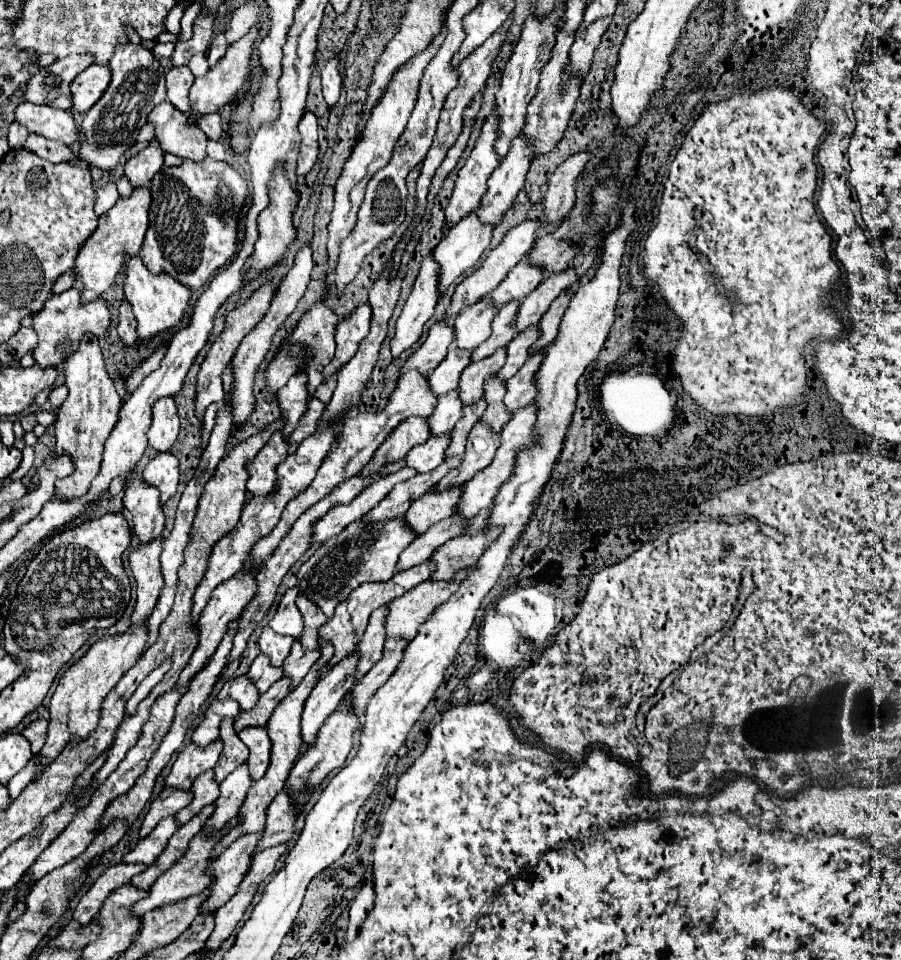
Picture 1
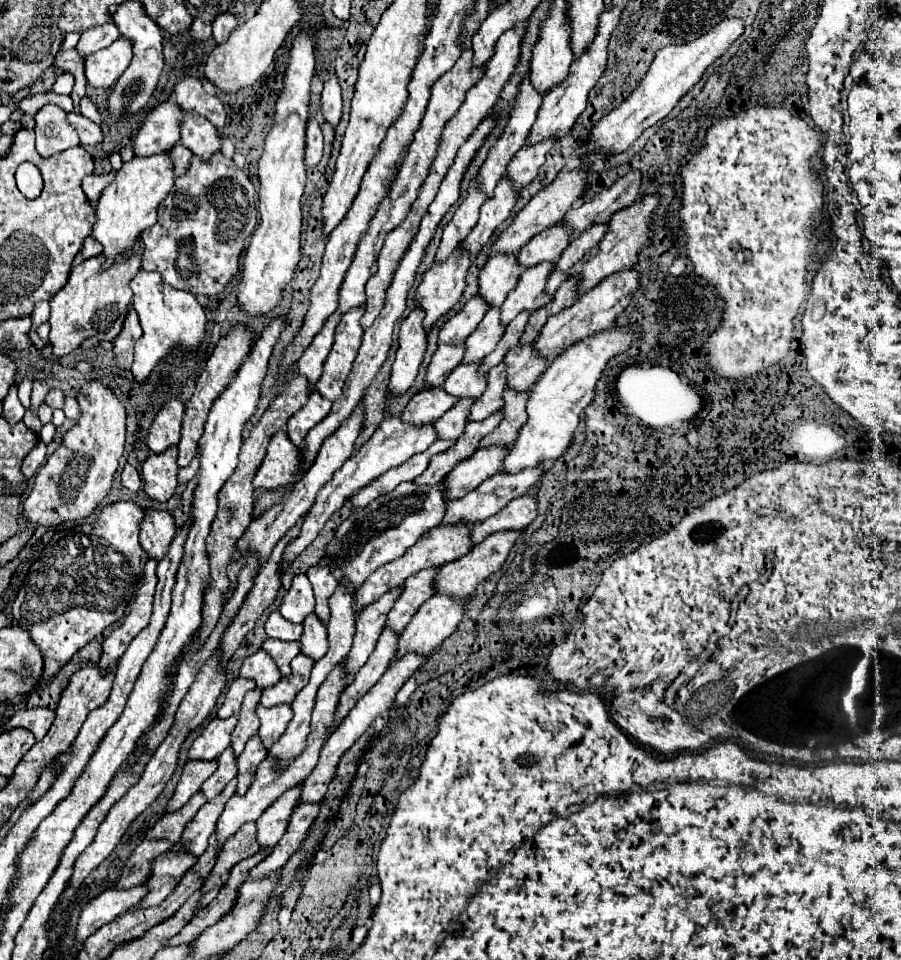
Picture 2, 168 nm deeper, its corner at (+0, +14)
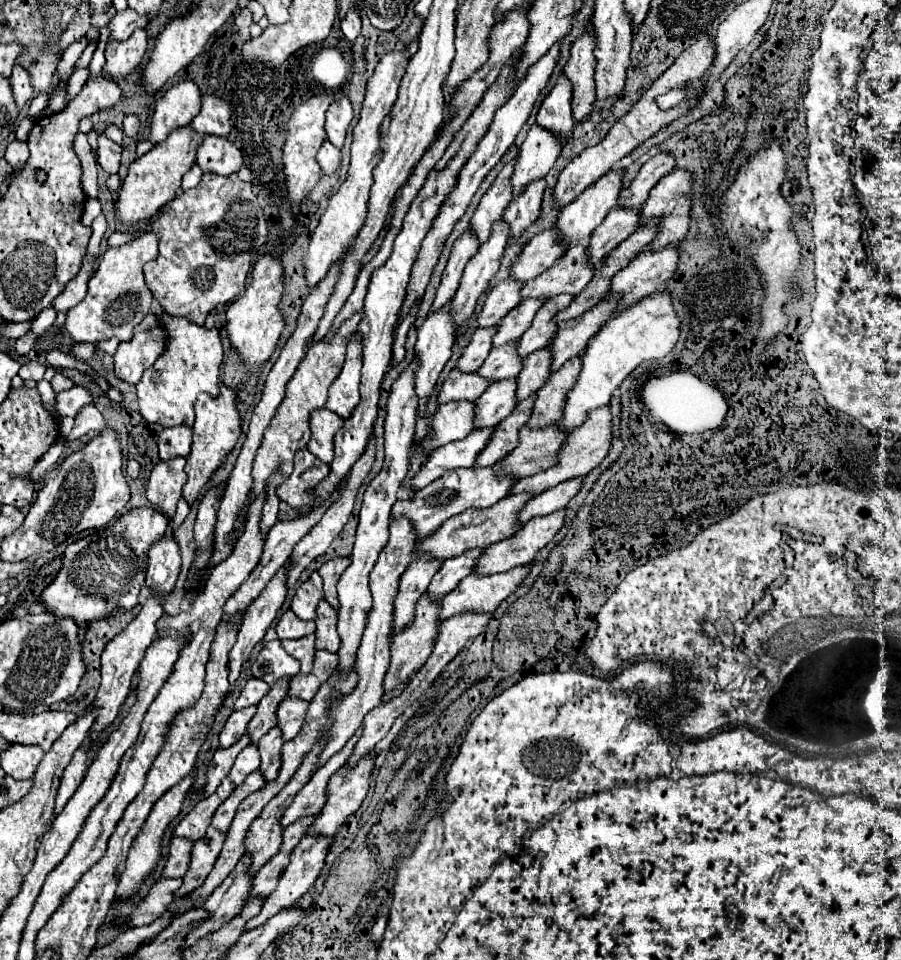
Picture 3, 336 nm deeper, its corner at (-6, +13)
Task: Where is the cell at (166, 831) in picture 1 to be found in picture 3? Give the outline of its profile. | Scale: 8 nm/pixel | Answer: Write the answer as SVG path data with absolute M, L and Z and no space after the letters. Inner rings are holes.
M226 777L226 779L220 783L220 787L218 787L218 791L216 791L214 795L206 797L204 801L200 801L200 803L174 827L174 835L176 835L176 837L188 837L188 839L192 839L192 841L202 839L202 837L206 835L206 829L208 829L210 821L212 821L212 815L216 813L216 809L220 807L220 803L224 803L224 801L230 797L230 793L232 793L234 789L236 789L236 785Z

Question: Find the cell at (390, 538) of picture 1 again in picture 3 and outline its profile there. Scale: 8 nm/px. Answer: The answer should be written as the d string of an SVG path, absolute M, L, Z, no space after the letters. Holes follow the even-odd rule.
M476 467L476 471L456 469L456 471L450 471L448 475L432 481L424 489L418 489L412 499L396 501L392 515L394 517L408 515L408 519L416 527L416 533L420 537L426 537L426 535L434 533L446 519L450 519L454 515L460 515L472 507L480 507L480 509L492 507L500 499L508 497L508 487L512 487L512 483L516 483L516 479L504 479L504 477L496 475L496 471L492 471L492 467Z

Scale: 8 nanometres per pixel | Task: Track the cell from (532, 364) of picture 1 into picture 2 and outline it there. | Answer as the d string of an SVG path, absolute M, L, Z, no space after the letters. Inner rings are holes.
M620 270L620 272L604 278L590 292L582 294L576 304L572 304L570 308L564 308L562 312L548 318L548 322L544 324L544 328L540 330L540 334L534 340L534 350L542 358L554 360L558 354L562 354L572 344L576 344L576 342L580 342L580 340L584 340L588 336L594 336L598 332L610 330L614 326L616 316L628 306L632 294L636 292L638 278L640 278L640 274L636 270Z

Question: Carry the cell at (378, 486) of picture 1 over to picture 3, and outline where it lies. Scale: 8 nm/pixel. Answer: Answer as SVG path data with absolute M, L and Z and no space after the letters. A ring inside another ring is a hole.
M484 427L484 431L472 431L466 439L452 441L432 451L428 461L422 465L420 473L412 479L412 487L426 487L428 483L458 467L472 467L476 455L480 455L484 443L488 443L488 435L492 435L492 427Z

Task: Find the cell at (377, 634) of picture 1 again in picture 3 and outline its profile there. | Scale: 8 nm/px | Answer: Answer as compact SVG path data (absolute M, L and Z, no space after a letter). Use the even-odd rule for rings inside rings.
M476 549L476 551L466 551L464 555L456 555L452 559L446 559L442 569L434 575L428 593L432 599L440 599L446 593L450 593L452 589L456 589L456 585L472 573L472 567L476 567L476 559L480 559L480 555L484 553L484 549Z

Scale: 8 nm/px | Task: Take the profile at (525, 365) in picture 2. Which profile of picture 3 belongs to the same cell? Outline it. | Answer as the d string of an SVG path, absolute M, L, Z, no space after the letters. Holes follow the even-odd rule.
M604 299L584 315L562 323L556 337L550 343L554 355L552 371L556 371L556 367L562 367L574 355L580 355L580 351L584 351L584 347L588 345L588 339L592 339L592 335L600 331L600 325L604 325L606 319L614 315L616 315L616 303L612 303L612 299Z

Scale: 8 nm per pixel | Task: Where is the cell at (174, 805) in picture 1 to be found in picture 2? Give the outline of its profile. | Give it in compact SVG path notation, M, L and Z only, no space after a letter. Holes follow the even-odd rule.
M200 760L200 762L190 762L190 764L186 764L184 770L182 770L180 780L178 780L178 784L176 784L176 790L174 790L172 798L168 800L164 812L174 812L174 810L182 808L182 806L190 800L190 796L194 796L194 794L200 790L202 782L204 782L208 776L214 774L214 770L216 770L216 760L210 760L210 762Z

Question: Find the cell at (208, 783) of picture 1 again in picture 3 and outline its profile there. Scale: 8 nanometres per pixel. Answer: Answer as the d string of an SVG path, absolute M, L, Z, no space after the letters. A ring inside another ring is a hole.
M250 745L250 747L246 747L246 749L240 751L240 755L236 757L236 763L234 763L234 767L232 767L232 771L230 771L228 777L230 777L236 785L240 785L240 783L244 783L244 779L246 779L252 771L256 771L258 767L260 767L258 747L256 747L256 745Z

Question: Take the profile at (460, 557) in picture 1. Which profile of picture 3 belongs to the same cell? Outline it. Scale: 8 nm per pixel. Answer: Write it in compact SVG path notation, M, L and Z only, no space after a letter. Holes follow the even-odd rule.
M576 477L576 479L568 479L540 495L536 495L520 513L520 521L528 523L532 517L540 517L540 515L550 515L554 511L560 511L568 505L568 501L582 489L584 477Z

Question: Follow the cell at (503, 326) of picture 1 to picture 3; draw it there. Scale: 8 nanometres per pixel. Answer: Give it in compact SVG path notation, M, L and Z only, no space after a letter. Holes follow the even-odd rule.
M588 243L570 247L556 265L546 269L522 289L522 297L556 297L560 293L578 295L592 281L594 267L588 267Z

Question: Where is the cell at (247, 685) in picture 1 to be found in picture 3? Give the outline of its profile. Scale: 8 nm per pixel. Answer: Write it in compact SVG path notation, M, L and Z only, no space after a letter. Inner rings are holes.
M280 639L268 641L252 665L252 675L264 679L268 685L276 683L284 675L298 675L298 673L300 673L300 661L282 649Z

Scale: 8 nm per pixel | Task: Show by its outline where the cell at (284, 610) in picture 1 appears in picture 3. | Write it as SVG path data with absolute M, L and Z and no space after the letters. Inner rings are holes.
M314 571L312 575L310 575L310 579L308 581L304 581L298 589L296 589L296 593L294 593L294 597L292 597L292 611L300 617L300 619L314 619L316 617L316 607L318 607L318 603L320 603L320 599L322 599L322 579L320 579L320 575Z

